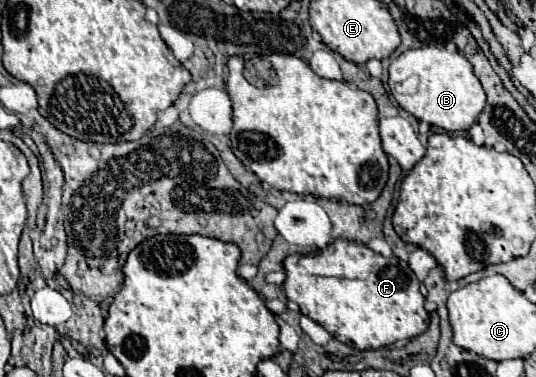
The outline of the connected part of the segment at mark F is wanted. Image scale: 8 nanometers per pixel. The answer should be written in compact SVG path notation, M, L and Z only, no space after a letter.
M338 238L316 254L288 256L284 270L288 300L346 346L378 350L398 340L412 340L428 328L430 316L424 310L420 282L406 262L396 256L384 258L366 244Z

